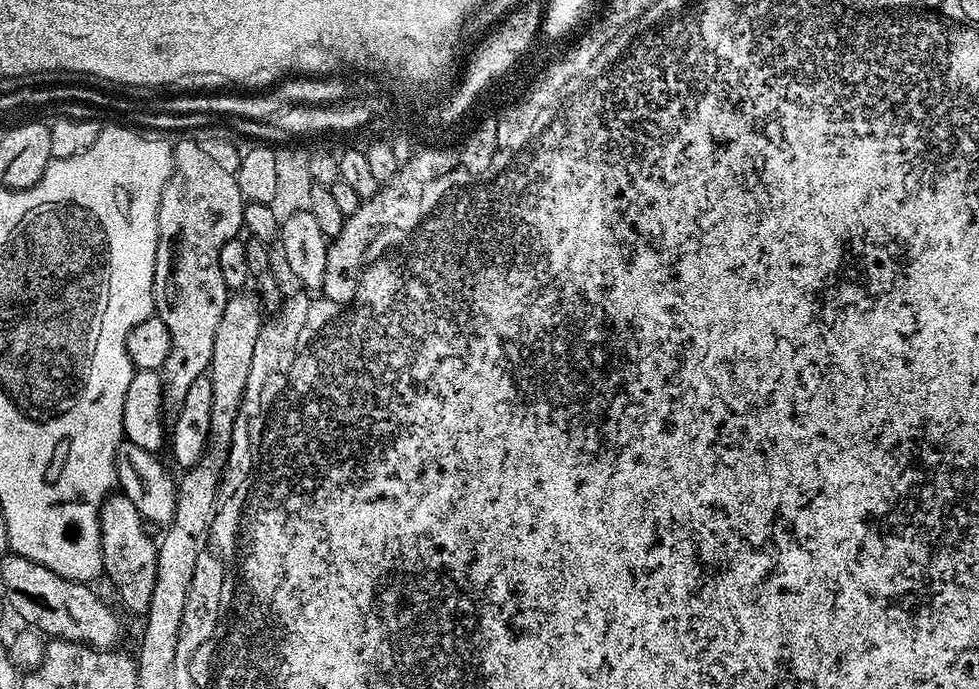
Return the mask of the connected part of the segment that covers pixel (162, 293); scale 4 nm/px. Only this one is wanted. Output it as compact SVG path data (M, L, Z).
M196 140L175 141L172 149L172 173L162 190L162 198L158 202L158 230L156 231L157 252L156 269L153 274L153 302L155 304L155 316L170 330L170 354L166 354L166 362L160 372L160 381L164 384L164 415L168 418L175 418L180 415L186 394L190 394L190 386L201 379L211 369L212 355L214 354L214 334L218 334L218 322L222 322L222 310L226 310L226 302L230 295L230 289L226 282L222 282L222 270L218 266L218 254L222 254L222 246L226 242L237 239L244 227L244 196L238 190L236 173L231 167L227 168L218 157L212 152L207 152Z

